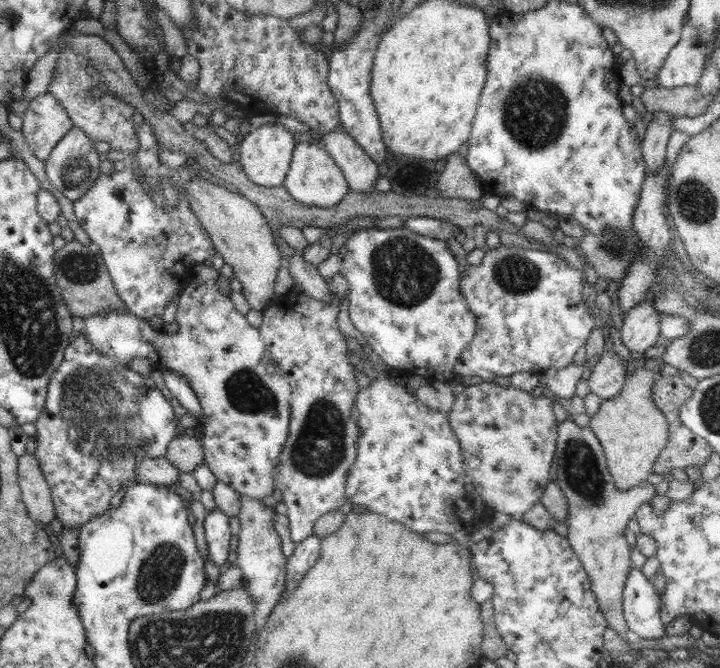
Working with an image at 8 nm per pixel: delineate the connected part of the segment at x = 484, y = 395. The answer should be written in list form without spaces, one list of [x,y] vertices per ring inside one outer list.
[[[501,380],[483,381],[456,391],[447,417],[462,449],[463,469],[485,505],[495,512],[522,518],[541,500],[558,438],[552,410],[556,400],[518,390]]]

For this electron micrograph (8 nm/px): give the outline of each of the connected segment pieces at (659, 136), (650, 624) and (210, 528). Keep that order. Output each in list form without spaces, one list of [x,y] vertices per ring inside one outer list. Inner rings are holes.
[[[654,111],[652,121],[649,122],[644,139],[641,142],[643,160],[648,172],[662,172],[667,163],[666,145],[673,126],[667,112]]]
[[[632,568],[623,589],[623,615],[626,626],[646,640],[666,635],[661,619],[661,599],[642,570]]]
[[[218,508],[207,512],[204,530],[206,530],[209,559],[218,566],[226,567],[232,539],[228,515],[224,515],[224,511]]]

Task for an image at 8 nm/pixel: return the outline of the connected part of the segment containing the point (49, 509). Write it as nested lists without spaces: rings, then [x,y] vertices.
[[[25,453],[17,462],[18,484],[21,488],[21,501],[26,505],[28,517],[48,526],[55,517],[51,490],[40,470],[36,457]]]

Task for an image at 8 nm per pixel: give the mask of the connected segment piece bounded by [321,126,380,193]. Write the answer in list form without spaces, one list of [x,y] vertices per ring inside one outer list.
[[[341,128],[323,134],[321,146],[340,168],[351,190],[371,193],[378,180],[378,164]]]

